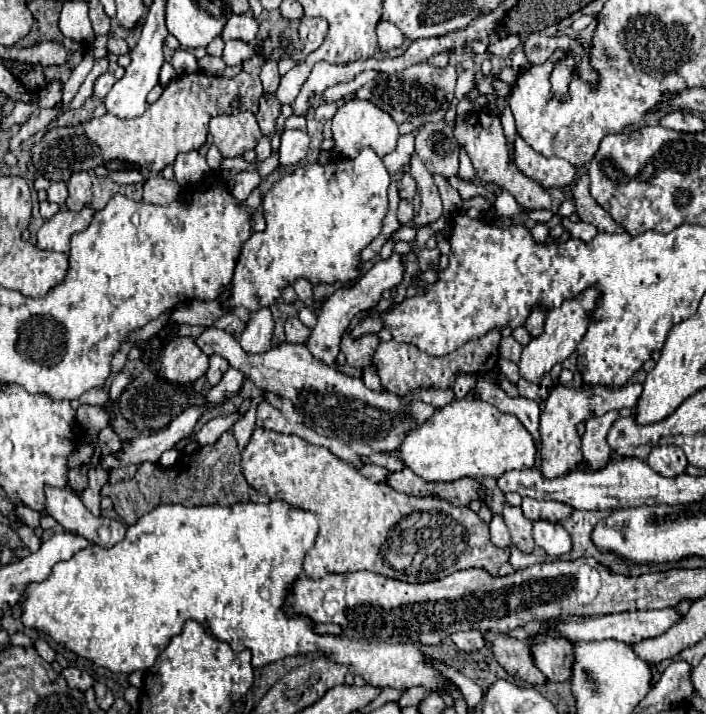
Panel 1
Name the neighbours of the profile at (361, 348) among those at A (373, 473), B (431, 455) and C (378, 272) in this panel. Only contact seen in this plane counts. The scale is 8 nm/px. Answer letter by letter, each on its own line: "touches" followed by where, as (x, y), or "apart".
A: apart
B: apart
C: touches (341, 340)

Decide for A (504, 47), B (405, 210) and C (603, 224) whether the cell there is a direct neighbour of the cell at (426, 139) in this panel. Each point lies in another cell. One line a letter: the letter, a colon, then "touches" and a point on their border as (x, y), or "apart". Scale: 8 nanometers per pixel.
A: apart
B: apart
C: apart

